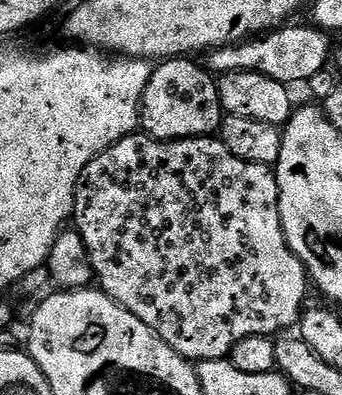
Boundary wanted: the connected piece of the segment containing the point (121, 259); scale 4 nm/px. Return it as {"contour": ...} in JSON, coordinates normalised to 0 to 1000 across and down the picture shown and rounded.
{"contour":[[[427,337],[368,342],[342,357],[307,387],[272,397],[260,418],[237,438],[219,471],[219,539],[213,547],[216,582],[249,610],[254,658],[266,666],[275,704],[289,706],[287,724],[342,772],[354,772],[401,813],[436,823],[482,873],[494,873],[529,904],[567,914],[573,922],[599,914],[635,914],[673,901],[687,868],[716,853],[754,848],[813,851],[871,820],[898,757],[904,699],[892,671],[857,641],[822,570],[816,537],[816,481],[804,456],[804,435],[792,423],[719,413],[705,397],[681,397],[670,377],[658,377],[652,354],[637,347],[585,347],[576,352],[453,352]]]}

